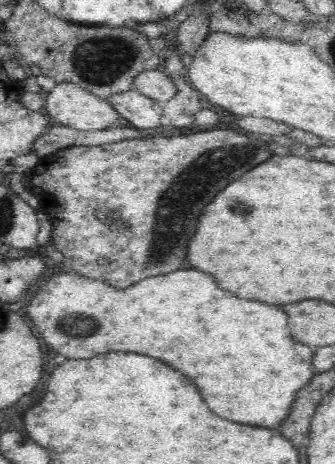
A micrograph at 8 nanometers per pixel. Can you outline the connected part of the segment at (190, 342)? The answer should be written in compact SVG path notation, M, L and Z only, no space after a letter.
M178 268L170 274L140 280L126 290L80 276L74 270L64 271L36 286L30 306L26 306L26 316L36 322L38 336L68 358L84 360L106 352L136 352L182 370L198 386L212 412L238 424L256 424L264 428L278 424L282 416L286 416L294 394L316 374L311 368L314 349L292 340L284 310L260 302L238 300L198 270Z

